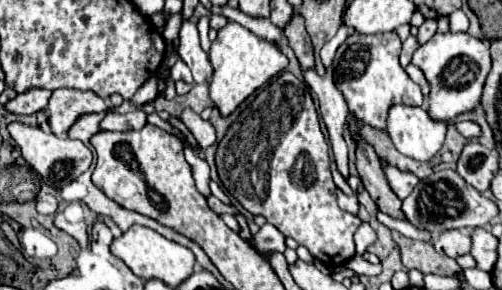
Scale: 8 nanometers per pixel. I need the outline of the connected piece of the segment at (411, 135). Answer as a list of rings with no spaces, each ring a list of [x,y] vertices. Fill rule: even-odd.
[[[394,104],[390,110],[388,110],[388,120],[386,120],[386,130],[396,146],[398,152],[402,152],[404,156],[410,156],[414,160],[430,160],[442,146],[444,142],[444,136],[446,136],[446,130],[448,130],[448,122],[438,122],[438,120],[432,120],[428,116],[428,112],[420,106],[416,108],[408,108],[404,104]]]

